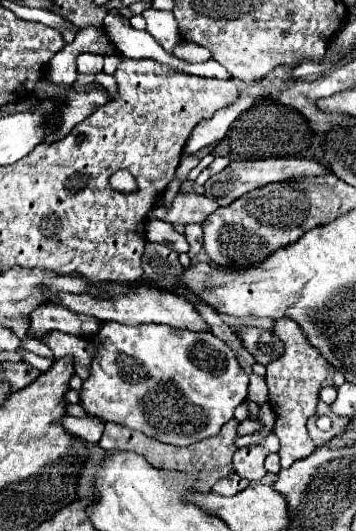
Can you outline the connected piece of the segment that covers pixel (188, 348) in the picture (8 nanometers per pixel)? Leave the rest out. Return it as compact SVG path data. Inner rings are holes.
M103 322L99 332L87 340L97 348L97 356L91 364L91 376L83 382L81 404L89 414L99 416L105 422L139 430L165 444L191 446L215 436L243 402L245 382L249 382L249 376L239 366L233 350L211 332L173 330L161 324L123 326Z

